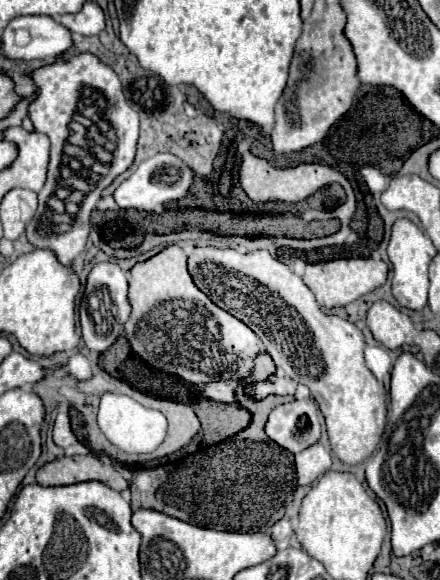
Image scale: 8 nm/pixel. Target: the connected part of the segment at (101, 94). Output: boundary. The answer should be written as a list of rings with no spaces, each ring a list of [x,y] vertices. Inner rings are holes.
[[[64,52],[56,58],[56,62],[40,66],[28,74],[38,88],[36,100],[28,106],[28,116],[34,124],[36,132],[44,132],[52,142],[48,180],[44,188],[38,192],[38,210],[30,224],[26,226],[26,238],[34,248],[52,250],[60,264],[68,266],[72,260],[84,250],[90,230],[90,214],[96,208],[96,202],[102,190],[122,174],[134,160],[136,142],[138,142],[138,114],[130,108],[118,74],[104,64],[98,56],[90,52]],[[104,114],[112,114],[114,126],[104,118]],[[92,144],[108,144],[108,148],[90,148]]]

